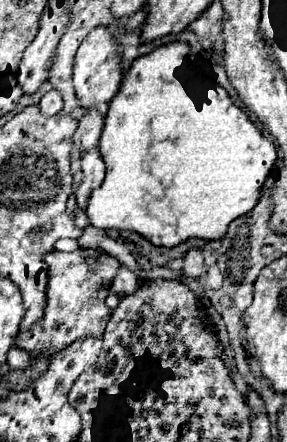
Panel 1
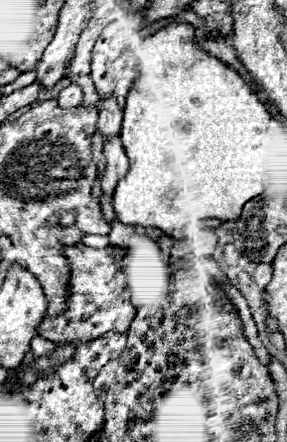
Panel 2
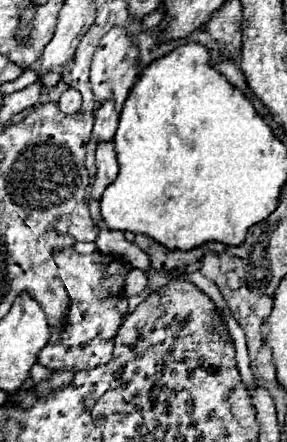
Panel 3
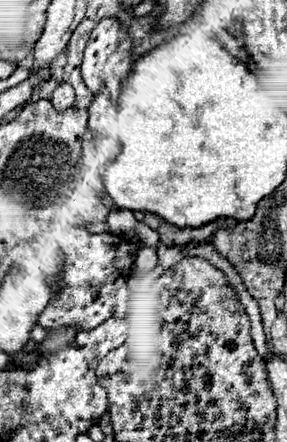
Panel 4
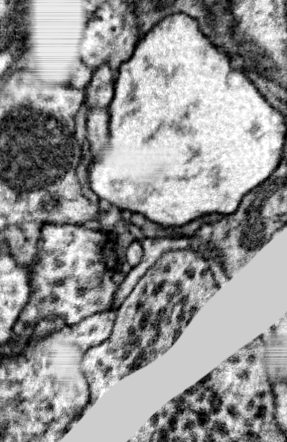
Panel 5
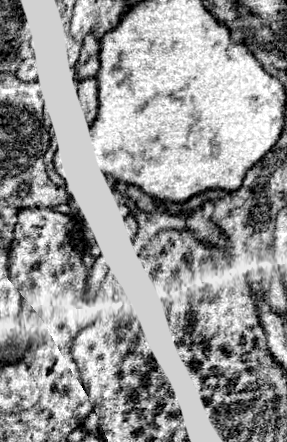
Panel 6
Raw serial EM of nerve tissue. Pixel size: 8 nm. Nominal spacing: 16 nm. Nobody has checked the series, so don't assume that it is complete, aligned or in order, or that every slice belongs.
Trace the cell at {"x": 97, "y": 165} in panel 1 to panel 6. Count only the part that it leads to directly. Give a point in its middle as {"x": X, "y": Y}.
{"x": 88, "y": 91}

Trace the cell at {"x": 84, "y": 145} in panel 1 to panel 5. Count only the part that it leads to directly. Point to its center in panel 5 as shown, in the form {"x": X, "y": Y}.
{"x": 101, "y": 92}

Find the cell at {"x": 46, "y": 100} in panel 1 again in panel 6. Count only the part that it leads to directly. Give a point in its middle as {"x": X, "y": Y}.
{"x": 30, "y": 70}

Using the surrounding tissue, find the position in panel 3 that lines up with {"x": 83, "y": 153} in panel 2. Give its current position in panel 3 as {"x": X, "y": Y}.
{"x": 79, "y": 160}

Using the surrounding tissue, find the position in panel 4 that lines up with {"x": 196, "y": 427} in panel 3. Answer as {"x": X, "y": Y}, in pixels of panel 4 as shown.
{"x": 214, "y": 402}

